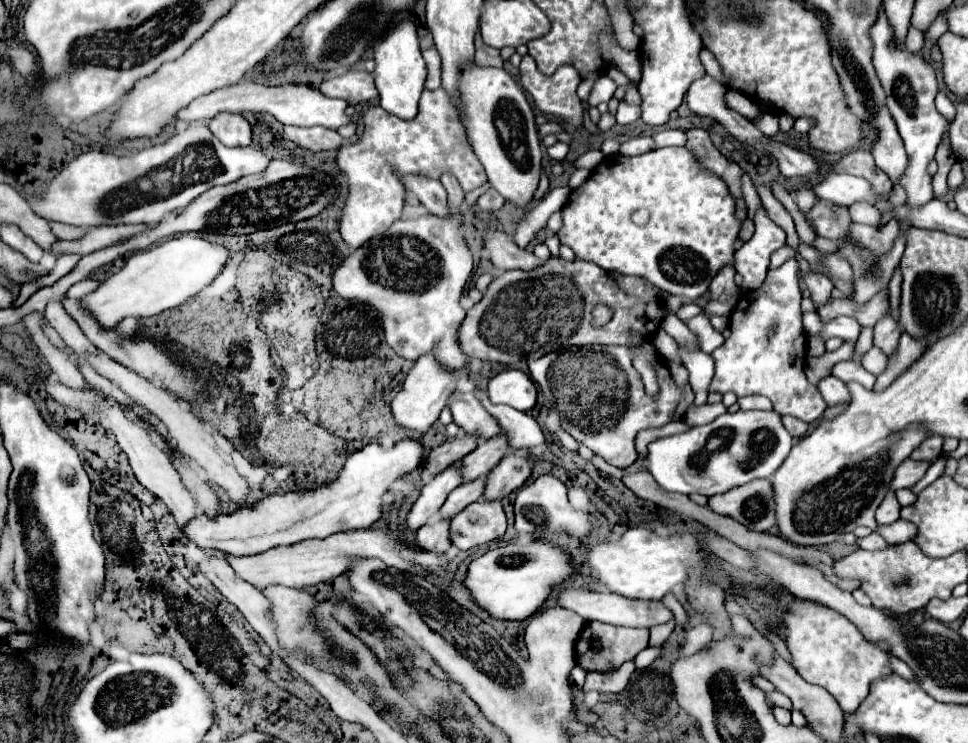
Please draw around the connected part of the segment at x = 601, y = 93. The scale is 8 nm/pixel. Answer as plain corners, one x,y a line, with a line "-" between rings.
602,74
602,76
594,82
594,86
592,86
592,90
590,90
588,106
598,106
600,102
608,102
608,100
612,98
614,90
616,90
616,82
610,80
606,74

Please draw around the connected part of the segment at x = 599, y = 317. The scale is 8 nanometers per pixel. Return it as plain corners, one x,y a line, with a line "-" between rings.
606,304
594,306
594,310
592,310
592,326
594,328
604,326
606,322
610,322
610,318
612,318
612,310

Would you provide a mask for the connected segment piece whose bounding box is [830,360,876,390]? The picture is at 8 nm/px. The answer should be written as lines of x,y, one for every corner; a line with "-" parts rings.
854,360
834,364
832,370
830,370
830,374
836,376
836,378
840,378
840,380
844,380
844,382
854,380
854,382
862,384
862,386
868,388
868,390
870,390
870,388
874,386
874,382
876,382
876,376
870,374
870,372
866,372
866,370
864,370
858,362
854,362

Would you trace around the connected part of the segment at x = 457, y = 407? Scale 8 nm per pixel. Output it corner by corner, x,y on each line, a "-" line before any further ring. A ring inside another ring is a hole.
454,392
450,400
450,410
452,410
454,422
466,434
476,434
480,440
490,440
502,434
498,420
486,412
486,408
480,404
480,400
474,394

